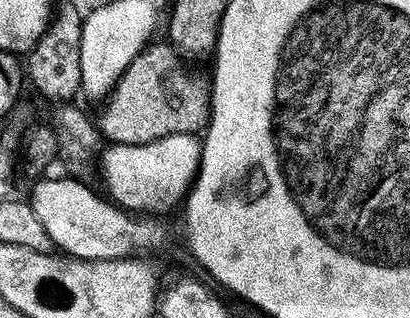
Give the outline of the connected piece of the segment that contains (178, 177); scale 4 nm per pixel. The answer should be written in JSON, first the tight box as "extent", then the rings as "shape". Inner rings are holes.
{"extent":[101,132,202,214],"shape":[[[177,132],[144,144],[113,144],[107,149],[101,153],[107,195],[120,208],[138,214],[159,214],[176,208],[193,184],[202,157],[201,139],[189,132]]]}

